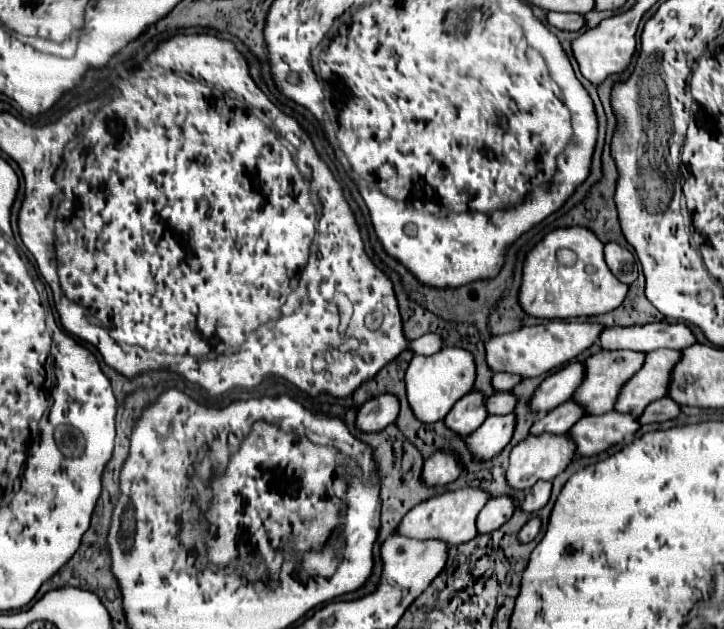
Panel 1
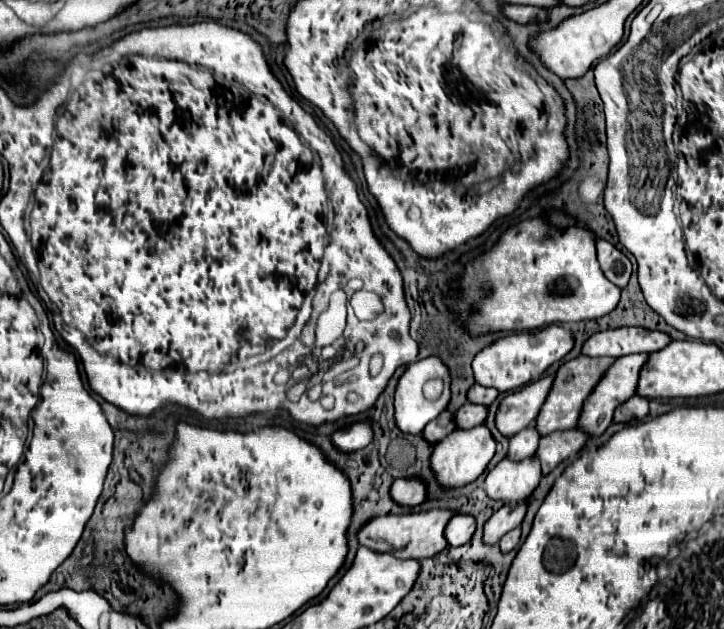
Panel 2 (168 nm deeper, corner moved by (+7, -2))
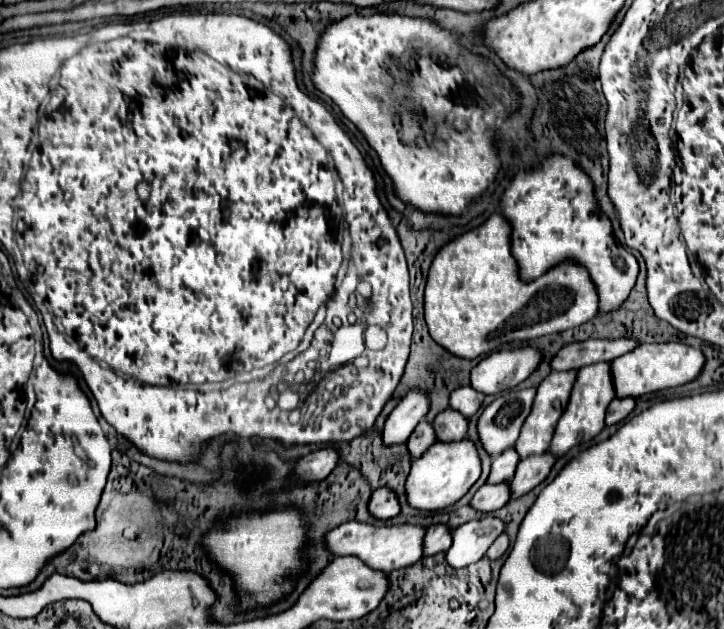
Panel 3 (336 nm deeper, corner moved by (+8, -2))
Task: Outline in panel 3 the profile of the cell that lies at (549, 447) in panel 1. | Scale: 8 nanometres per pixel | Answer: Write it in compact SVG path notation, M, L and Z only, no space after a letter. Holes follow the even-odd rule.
M504 482L504 484L484 484L478 488L478 492L472 496L470 500L470 506L480 512L480 514L490 514L490 512L496 512L498 508L502 508L504 504L508 504L510 500L510 488L508 488L510 482Z

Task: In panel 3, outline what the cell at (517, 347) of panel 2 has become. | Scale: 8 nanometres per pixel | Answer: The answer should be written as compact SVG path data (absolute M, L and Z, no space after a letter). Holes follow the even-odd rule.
M514 348L514 350L500 350L494 352L492 356L486 356L480 360L478 366L474 366L472 376L470 376L470 386L482 394L498 394L504 392L506 388L514 388L518 386L522 380L526 380L540 362L542 354L536 348Z

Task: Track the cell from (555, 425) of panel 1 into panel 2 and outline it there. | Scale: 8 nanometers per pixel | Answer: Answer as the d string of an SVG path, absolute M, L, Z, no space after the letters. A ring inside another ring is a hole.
M529 426L529 428L517 432L517 434L511 436L511 440L509 440L507 458L511 458L511 460L523 460L523 458L533 456L533 454L537 452L539 438L541 438L541 434L537 432L535 426Z

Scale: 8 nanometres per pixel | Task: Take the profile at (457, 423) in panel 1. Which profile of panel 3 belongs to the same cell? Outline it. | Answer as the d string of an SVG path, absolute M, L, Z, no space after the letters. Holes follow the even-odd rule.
M422 420L422 422L414 428L414 432L410 434L406 446L408 446L408 452L410 452L412 458L420 458L434 442L436 442L436 438L434 438L432 424L426 422L426 420Z

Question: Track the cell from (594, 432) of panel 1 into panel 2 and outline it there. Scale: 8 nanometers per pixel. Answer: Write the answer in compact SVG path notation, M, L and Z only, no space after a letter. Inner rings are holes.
M581 428L551 432L551 436L543 436L537 450L537 458L541 460L543 474L549 474L557 464L577 454L587 444L589 438L591 436Z

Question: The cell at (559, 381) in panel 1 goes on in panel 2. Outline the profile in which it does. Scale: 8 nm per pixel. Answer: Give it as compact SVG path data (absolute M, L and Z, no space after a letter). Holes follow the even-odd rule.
M545 376L537 382L527 384L517 392L507 394L497 410L499 432L509 438L521 432L523 428L535 424L537 414L549 396L551 386L553 386L553 376Z

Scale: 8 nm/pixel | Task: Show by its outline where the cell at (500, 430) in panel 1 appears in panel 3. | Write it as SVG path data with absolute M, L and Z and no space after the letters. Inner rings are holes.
M470 440L460 442L436 442L424 456L410 464L410 474L406 478L406 502L416 510L444 510L458 502L470 486L480 478L480 458L476 446Z

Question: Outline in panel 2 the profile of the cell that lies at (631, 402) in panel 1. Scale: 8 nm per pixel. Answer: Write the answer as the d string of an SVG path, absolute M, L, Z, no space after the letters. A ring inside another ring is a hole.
M629 354L629 356L621 356L601 378L601 382L597 384L597 388L591 392L591 396L585 400L581 418L579 418L579 426L589 432L591 436L601 436L611 420L613 420L613 412L617 410L617 406L621 406L625 400L629 400L633 394L637 394L637 380L639 380L639 372L641 366L645 366L645 360L649 360L649 354Z

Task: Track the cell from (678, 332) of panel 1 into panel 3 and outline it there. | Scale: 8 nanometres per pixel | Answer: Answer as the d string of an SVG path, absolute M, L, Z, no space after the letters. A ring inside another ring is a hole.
M584 340L572 342L564 346L556 356L550 360L552 370L580 370L582 366L590 366L596 362L610 362L630 350L634 350L638 342L634 340Z

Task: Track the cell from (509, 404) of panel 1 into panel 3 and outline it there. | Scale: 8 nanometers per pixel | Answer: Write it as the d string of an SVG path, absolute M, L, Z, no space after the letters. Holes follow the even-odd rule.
M448 408L434 418L432 426L438 442L456 442L456 440L464 440L468 430L468 420L460 412Z

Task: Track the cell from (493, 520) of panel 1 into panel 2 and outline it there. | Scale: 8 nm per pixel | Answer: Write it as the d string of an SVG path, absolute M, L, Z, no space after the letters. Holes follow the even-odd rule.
M457 514L447 524L445 538L447 538L449 546L463 546L463 544L467 544L473 538L475 530L477 530L477 522L473 520L473 516Z

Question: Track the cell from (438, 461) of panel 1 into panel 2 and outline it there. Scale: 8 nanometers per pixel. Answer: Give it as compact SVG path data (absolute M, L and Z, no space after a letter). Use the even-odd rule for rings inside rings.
M397 478L391 488L393 500L401 506L417 506L427 498L427 484L423 480L413 478Z

